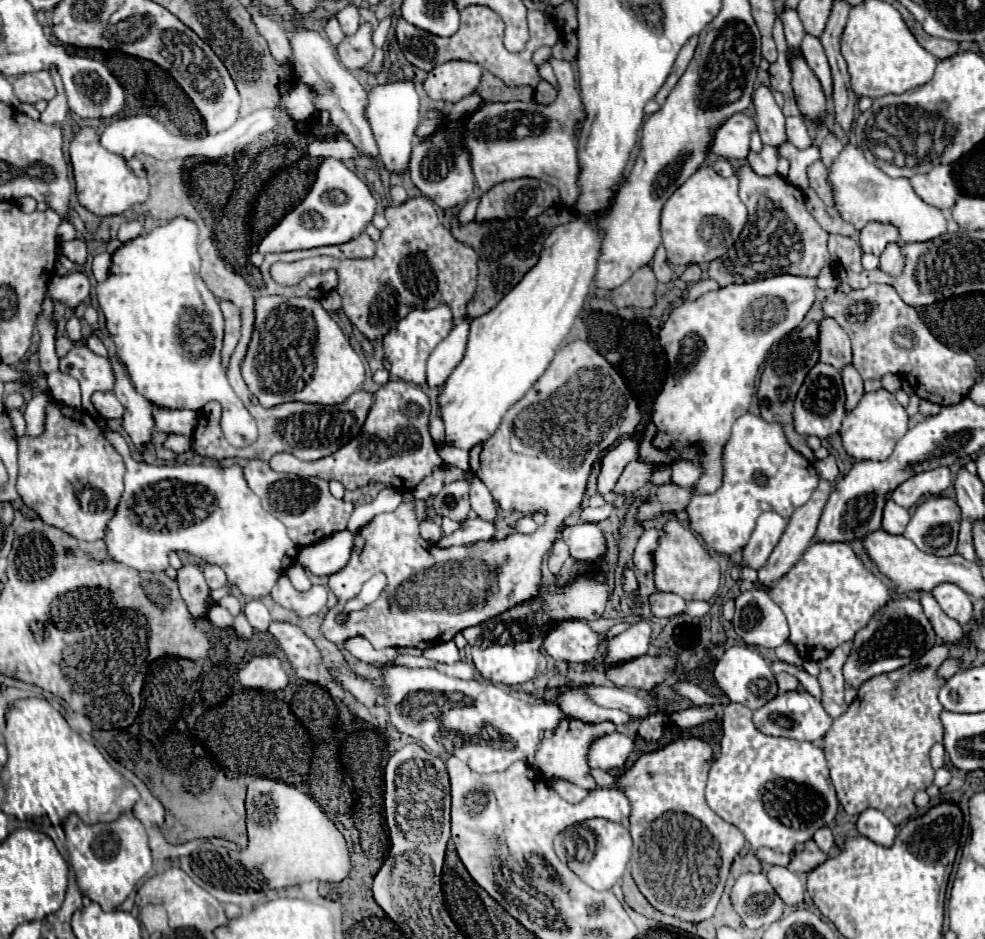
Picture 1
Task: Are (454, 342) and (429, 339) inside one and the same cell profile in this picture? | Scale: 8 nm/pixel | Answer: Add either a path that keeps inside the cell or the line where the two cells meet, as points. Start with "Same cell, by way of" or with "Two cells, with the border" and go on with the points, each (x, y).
Two cells, with the border (427, 385), (426, 368), (428, 358), (434, 351), (434, 348), (450, 334), (455, 322)

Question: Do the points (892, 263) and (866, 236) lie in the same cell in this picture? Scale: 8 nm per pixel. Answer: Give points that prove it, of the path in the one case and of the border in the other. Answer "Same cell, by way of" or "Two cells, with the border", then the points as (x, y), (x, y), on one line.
Two cells, with the border (879, 256), (884, 251), (884, 248), (886, 248), (886, 246), (890, 242), (895, 242), (901, 245)

